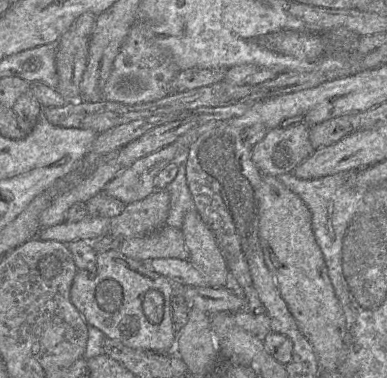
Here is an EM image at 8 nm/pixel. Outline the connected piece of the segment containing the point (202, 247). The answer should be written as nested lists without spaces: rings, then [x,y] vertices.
[[[197,210],[186,213],[181,231],[190,254],[189,261],[205,277],[210,287],[225,287],[229,273],[228,267],[213,233],[203,222]]]

